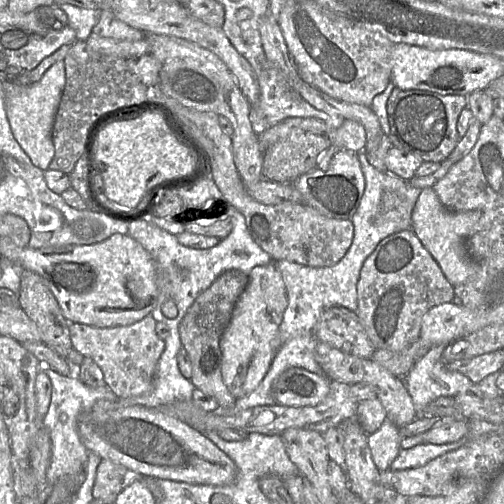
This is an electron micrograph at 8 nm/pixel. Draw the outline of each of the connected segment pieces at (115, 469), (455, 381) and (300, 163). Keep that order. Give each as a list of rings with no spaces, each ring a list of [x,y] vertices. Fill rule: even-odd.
[[[102,459],[97,467],[93,486],[93,498],[115,503],[118,494],[142,475],[108,459]]]
[[[446,345],[430,347],[403,377],[418,415],[425,416],[426,407],[439,397],[454,397],[476,385],[462,373],[450,370],[442,360]]]
[[[295,130],[263,153],[263,177],[293,183],[317,167],[318,156],[330,145],[327,135]]]

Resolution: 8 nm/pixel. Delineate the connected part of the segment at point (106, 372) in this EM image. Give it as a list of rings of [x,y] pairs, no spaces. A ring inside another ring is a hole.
[[[149,314],[129,325],[94,327],[75,323],[68,328],[72,347],[99,366],[106,386],[118,398],[130,398],[144,395],[153,388],[158,361],[165,349],[165,342],[157,336],[155,326],[156,321]]]

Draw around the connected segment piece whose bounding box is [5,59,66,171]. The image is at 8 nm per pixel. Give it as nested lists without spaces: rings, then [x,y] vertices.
[[[64,59],[53,64],[43,77],[28,86],[13,87],[5,93],[5,109],[11,131],[17,143],[30,158],[33,165],[45,171],[54,157],[52,128],[65,88]]]

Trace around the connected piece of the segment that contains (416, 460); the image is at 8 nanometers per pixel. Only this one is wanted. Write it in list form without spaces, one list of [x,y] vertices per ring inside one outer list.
[[[463,441],[444,444],[422,443],[412,448],[403,448],[401,446],[390,468],[392,470],[404,470],[424,466],[433,459],[457,449],[462,443]]]

